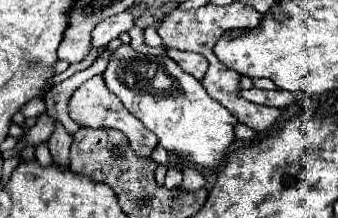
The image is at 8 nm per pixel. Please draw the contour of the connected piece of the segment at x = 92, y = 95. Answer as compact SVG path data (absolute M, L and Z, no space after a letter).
M102 75L92 77L90 81L82 83L70 97L68 101L68 109L70 109L70 117L80 125L80 127L92 127L92 129L118 129L122 131L128 141L130 147L134 149L134 153L138 153L138 157L148 159L154 151L154 147L158 145L154 133L150 133L134 115L130 115L130 111L118 101L118 97L114 97L114 93L110 93L110 89L106 89L106 81L102 81Z

